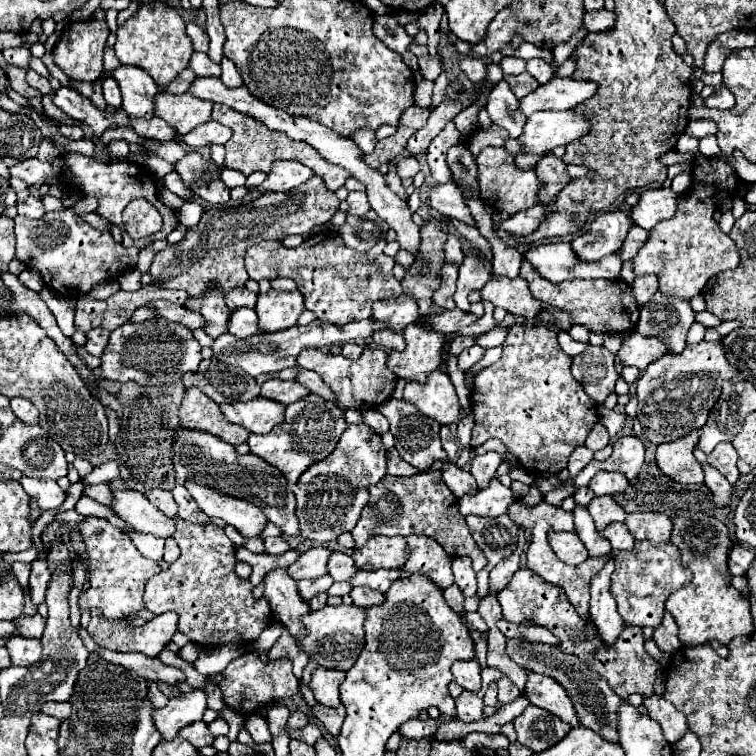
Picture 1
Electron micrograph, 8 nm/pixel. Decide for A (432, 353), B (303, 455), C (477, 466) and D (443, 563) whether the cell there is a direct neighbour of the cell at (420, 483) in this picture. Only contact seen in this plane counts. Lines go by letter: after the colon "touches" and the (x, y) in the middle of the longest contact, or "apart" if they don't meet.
A: apart
B: apart
C: apart
D: touches (432, 539)

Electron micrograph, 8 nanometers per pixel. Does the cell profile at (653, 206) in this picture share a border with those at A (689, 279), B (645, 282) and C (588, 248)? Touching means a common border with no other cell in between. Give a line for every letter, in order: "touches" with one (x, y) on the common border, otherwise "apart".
A: touches (669, 217)
B: apart
C: touches (631, 217)

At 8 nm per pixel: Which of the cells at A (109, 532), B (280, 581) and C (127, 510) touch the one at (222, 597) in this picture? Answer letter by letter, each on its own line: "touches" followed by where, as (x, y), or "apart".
A: touches (145, 587)
B: touches (269, 606)
C: touches (163, 513)

